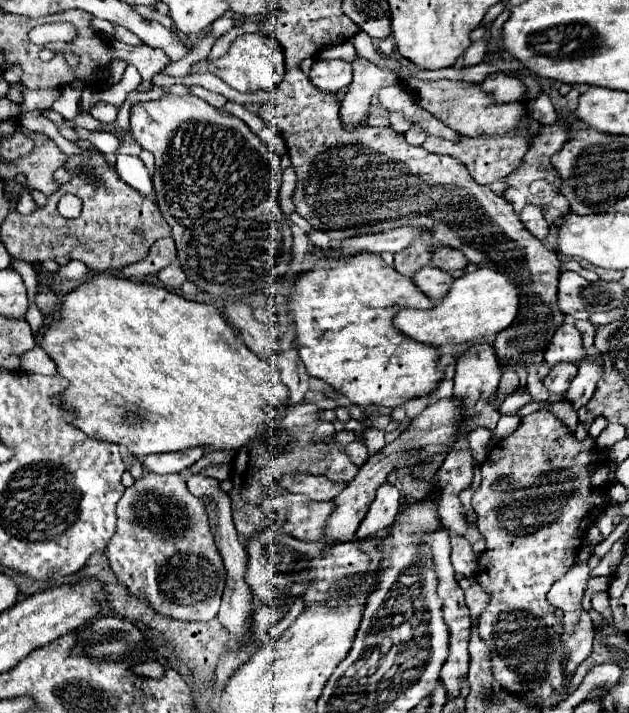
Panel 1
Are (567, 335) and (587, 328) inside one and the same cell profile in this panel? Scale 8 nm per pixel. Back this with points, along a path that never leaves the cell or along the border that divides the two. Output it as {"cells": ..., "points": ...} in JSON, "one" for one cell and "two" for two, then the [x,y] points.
{"cells":"two","points":[[573,322],[575,328],[577,328],[577,330],[580,332],[580,335],[582,336],[583,348],[589,351]]}

